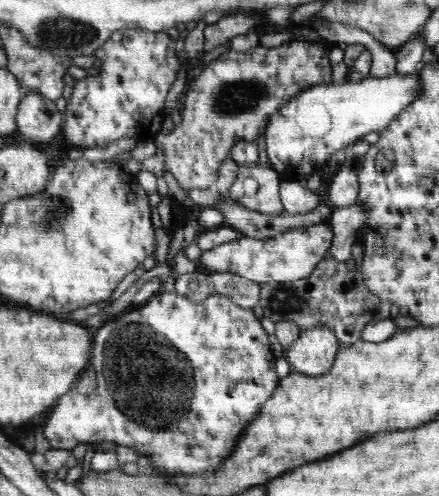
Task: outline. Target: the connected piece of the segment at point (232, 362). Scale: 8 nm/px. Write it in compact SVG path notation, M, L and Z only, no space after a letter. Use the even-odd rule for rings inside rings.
M214 285L209 289L208 297L204 300L190 302L178 302L176 308L178 316L174 316L174 304L170 304L170 294L160 291L156 293L146 306L130 314L121 314L114 322L106 321L96 330L92 340L92 358L91 365L97 371L97 388L94 394L80 394L78 391L71 390L68 394L60 397L58 404L55 404L52 413L41 430L47 436L48 442L52 449L73 449L80 442L86 444L98 442L115 442L118 445L124 445L135 448L139 456L149 455L153 474L160 475L164 478L170 475L180 473L184 475L197 475L203 473L206 469L217 467L235 447L235 442L239 434L245 429L245 426L258 414L263 404L271 398L272 392L278 387L280 379L275 369L276 356L271 348L268 335L260 324L260 321L252 309L244 309L242 305L236 304L226 294L216 291ZM192 320L202 320L208 324L182 324L182 322L192 322Z

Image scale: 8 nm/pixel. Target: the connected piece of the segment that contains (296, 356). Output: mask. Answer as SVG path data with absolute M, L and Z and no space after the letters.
M326 328L306 329L285 351L290 370L307 376L328 374L340 348L337 336Z

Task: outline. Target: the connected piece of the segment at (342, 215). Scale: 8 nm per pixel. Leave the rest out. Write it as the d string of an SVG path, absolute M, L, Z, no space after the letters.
M355 204L333 209L329 219L329 222L335 228L335 238L331 246L332 259L344 262L351 257L356 230L358 230L364 217L365 212L363 212L363 208L357 208Z

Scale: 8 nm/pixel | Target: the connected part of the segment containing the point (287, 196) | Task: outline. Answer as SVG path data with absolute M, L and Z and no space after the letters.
M281 181L279 195L286 213L300 214L312 212L320 203L321 193L312 193L298 181Z

